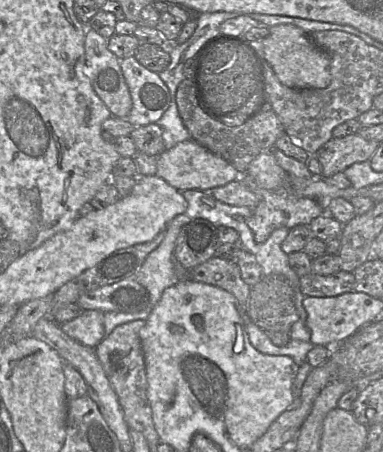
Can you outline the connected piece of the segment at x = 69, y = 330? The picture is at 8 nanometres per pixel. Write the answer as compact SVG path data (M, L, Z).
M84 310L80 316L59 325L71 338L93 349L105 338L104 313L99 310Z

